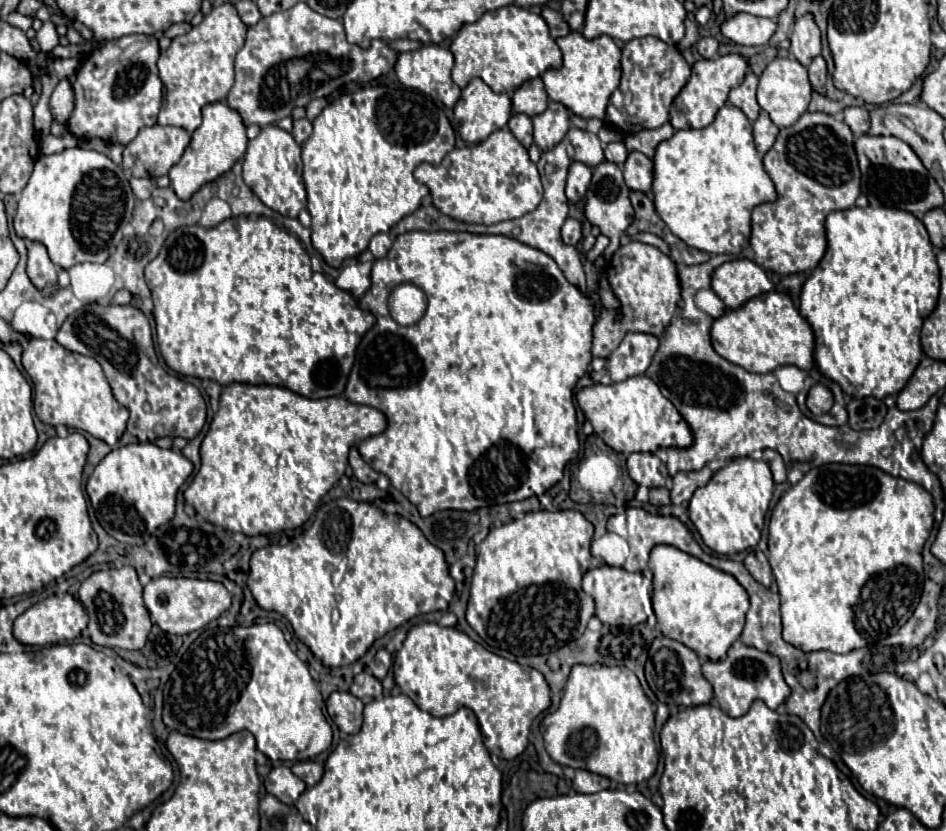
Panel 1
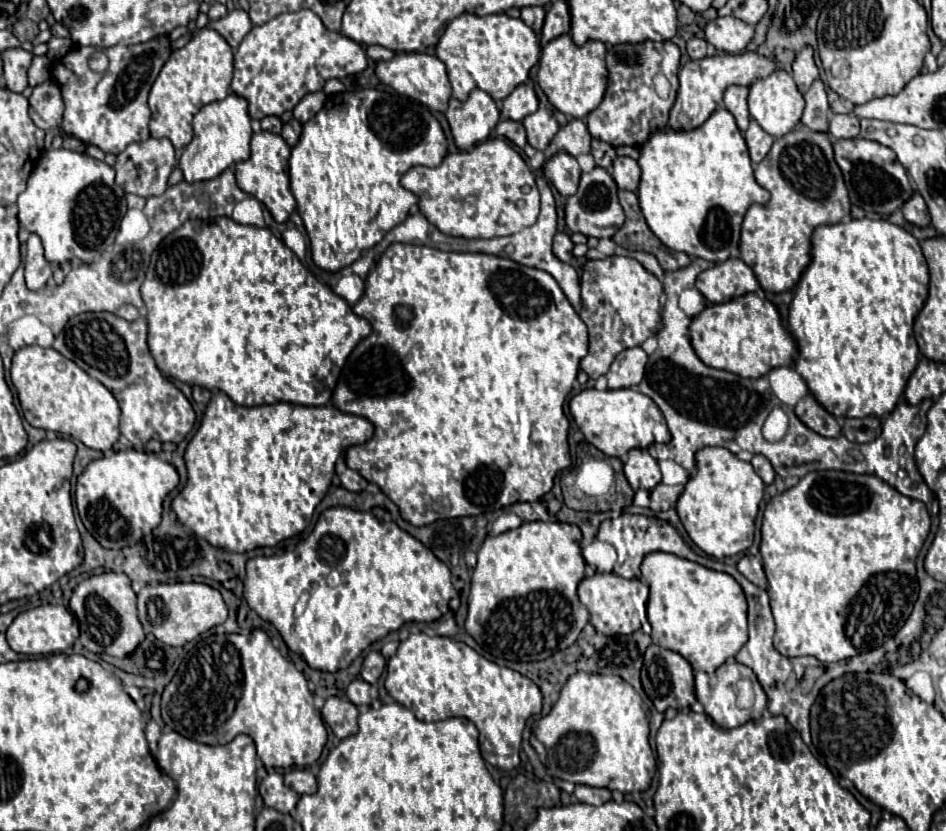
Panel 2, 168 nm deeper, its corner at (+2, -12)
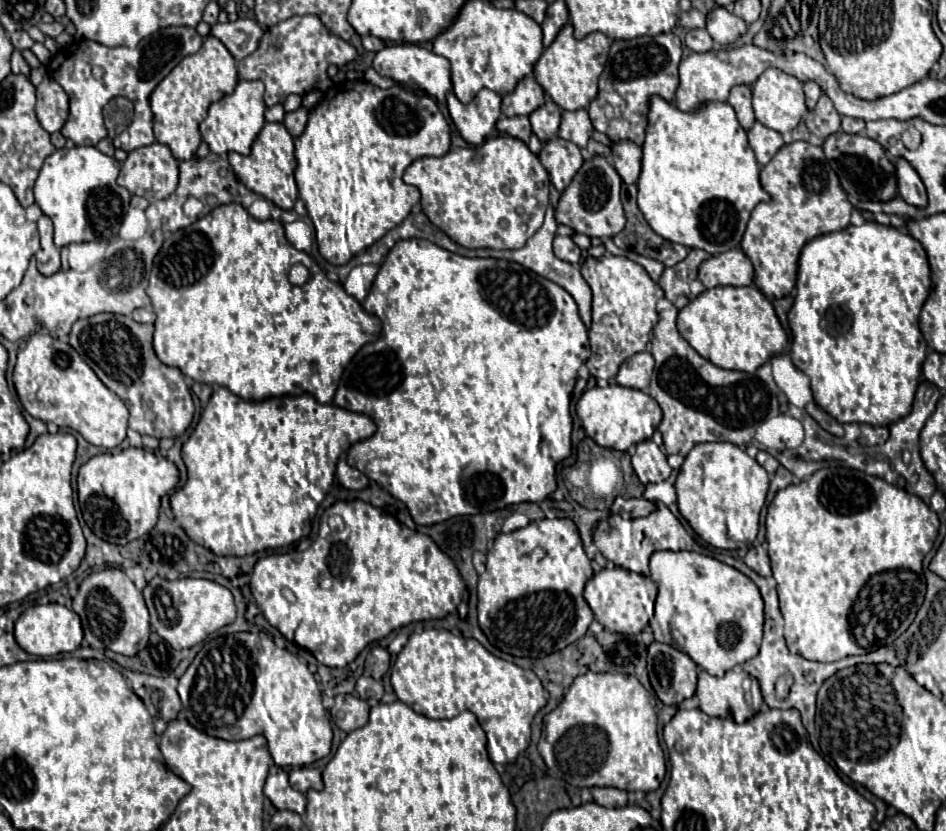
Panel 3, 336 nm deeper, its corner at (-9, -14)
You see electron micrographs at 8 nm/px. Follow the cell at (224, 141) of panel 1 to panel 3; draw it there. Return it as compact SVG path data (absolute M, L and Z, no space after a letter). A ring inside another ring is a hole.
M238 80L236 88L232 94L226 94L218 102L214 102L208 108L206 120L200 124L202 138L208 142L210 150L216 154L226 154L226 152L238 152L238 154L248 154L252 142L256 140L258 132L264 126L264 84L260 80Z

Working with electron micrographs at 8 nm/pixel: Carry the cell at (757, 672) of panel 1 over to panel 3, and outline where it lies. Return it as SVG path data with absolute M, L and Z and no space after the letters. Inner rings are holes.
M702 670L698 674L698 686L696 686L698 708L708 716L726 716L728 710L734 710L736 722L744 722L752 718L760 710L764 700L758 682L752 680L752 688L750 688L752 704L748 704L744 698L742 680L744 680L744 672L728 672L722 678L716 678Z

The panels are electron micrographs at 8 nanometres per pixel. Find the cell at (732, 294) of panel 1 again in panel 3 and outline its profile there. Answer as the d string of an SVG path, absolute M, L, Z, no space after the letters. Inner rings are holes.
M728 250L704 260L698 278L706 288L750 286L754 282L754 268L742 250Z

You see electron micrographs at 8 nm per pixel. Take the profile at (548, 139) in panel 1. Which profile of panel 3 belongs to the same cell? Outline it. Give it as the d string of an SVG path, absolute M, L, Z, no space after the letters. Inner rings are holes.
M546 98L546 102L540 108L536 108L528 118L532 124L532 132L540 138L540 142L548 142L558 136L562 110L550 98Z

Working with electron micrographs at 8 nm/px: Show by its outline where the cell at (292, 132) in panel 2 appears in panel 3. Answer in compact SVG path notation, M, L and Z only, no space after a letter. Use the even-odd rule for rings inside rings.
M300 106L300 108L294 110L294 112L286 112L286 116L284 116L284 126L288 128L288 132L290 132L292 136L298 136L298 134L302 134L302 130L304 130L304 126L306 126L306 120L308 120L308 108Z

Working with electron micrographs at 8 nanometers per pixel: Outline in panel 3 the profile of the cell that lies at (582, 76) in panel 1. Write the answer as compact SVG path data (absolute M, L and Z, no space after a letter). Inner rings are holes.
M564 24L554 38L554 42L542 52L538 62L534 64L534 78L540 88L564 110L580 110L588 108L590 100L598 94L598 78L604 70L606 58L610 50L610 38L602 32L592 32L582 40L572 36L572 26Z

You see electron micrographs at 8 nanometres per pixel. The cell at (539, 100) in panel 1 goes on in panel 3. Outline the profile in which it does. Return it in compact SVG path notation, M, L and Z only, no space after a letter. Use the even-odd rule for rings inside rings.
M524 76L512 94L502 96L502 114L504 116L518 116L518 114L530 114L538 106L544 104L544 92L542 88L534 82L532 76Z

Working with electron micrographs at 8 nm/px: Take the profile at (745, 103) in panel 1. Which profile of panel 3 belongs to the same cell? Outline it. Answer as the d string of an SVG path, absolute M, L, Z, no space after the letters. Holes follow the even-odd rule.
M734 86L730 90L728 104L736 110L740 126L744 130L750 130L754 126L754 122L756 122L754 110L752 110L752 90L750 90L750 86Z

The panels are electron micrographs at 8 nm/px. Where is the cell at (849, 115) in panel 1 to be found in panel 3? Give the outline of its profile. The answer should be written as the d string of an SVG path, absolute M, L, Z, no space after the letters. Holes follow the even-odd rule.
M844 116L842 118L842 130L848 132L848 134L862 134L864 132L864 120L858 120L858 118L848 118Z

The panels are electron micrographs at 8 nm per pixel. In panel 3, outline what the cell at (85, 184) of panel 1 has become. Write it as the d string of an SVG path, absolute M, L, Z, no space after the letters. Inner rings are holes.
M94 146L60 148L60 150L54 150L54 154L50 154L44 160L34 184L34 198L36 198L36 204L42 208L42 212L50 216L54 222L54 242L58 248L68 246L72 242L94 242L94 240L106 242L118 234L124 214L130 208L130 192L116 184L118 172L120 172L120 162L114 156L102 154Z

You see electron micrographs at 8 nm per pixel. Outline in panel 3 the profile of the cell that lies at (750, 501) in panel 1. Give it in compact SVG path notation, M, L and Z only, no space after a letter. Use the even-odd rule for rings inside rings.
M704 442L694 446L676 476L678 510L692 530L720 550L748 548L758 534L758 518L768 492L768 472L740 446Z

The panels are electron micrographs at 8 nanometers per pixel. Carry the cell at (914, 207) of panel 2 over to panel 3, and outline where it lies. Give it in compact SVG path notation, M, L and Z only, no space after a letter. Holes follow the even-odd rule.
M894 158L894 166L896 166L896 180L898 180L900 196L908 204L924 208L928 202L926 188L922 184L920 176L916 174L916 170L912 170L912 166L908 166L908 162L904 162L904 158Z

